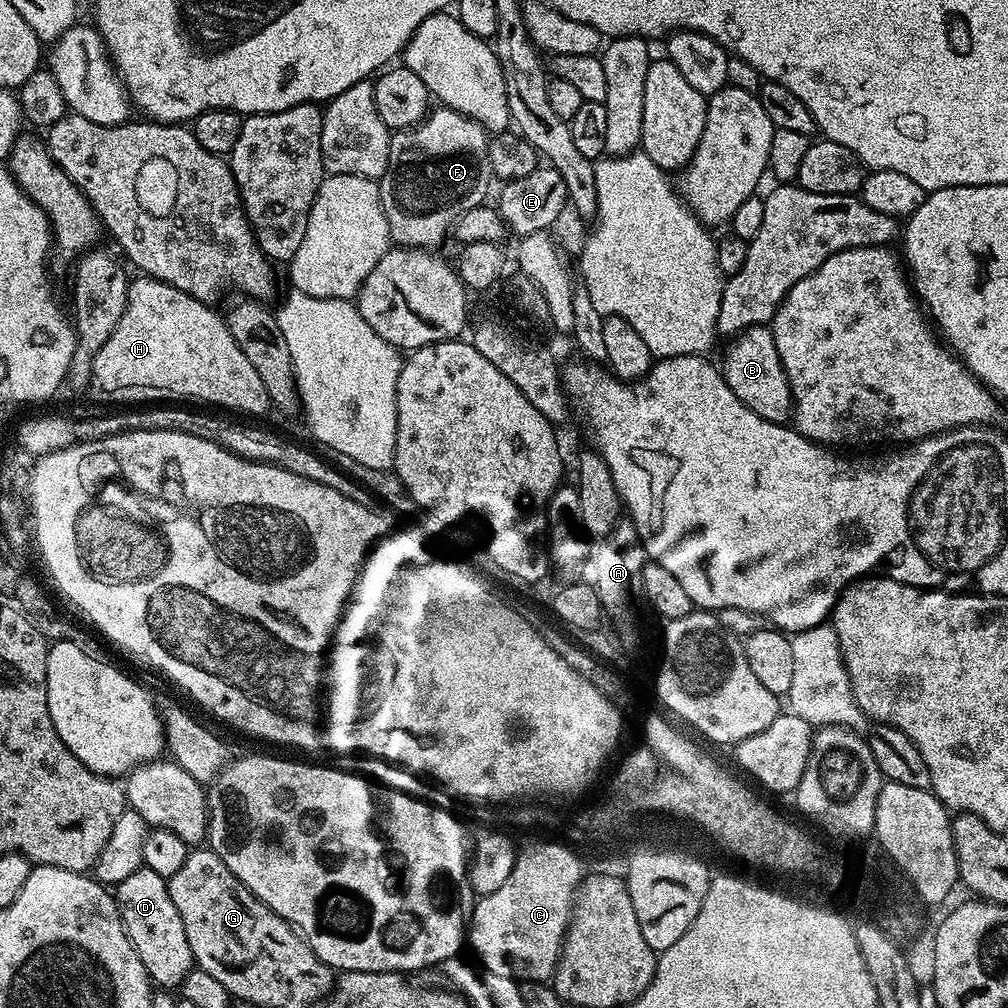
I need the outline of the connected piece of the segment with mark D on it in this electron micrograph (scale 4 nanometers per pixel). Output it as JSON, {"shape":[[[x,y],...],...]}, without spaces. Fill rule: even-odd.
{"shape":[[[141,866],[130,878],[115,885],[114,895],[120,920],[138,958],[142,958],[142,966],[146,966],[148,979],[164,990],[179,989],[186,974],[192,971],[194,961],[190,942],[186,942],[186,926],[182,926],[182,918],[178,918],[178,910],[170,902],[167,879]]]}

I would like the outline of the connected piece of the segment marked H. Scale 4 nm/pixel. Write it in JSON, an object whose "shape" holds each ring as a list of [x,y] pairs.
{"shape":[[[137,275],[128,285],[126,310],[114,326],[114,334],[92,359],[92,380],[108,392],[120,392],[123,388],[157,388],[172,396],[185,396],[188,400],[201,400],[204,404],[217,404],[232,412],[245,412],[245,417],[256,418],[269,411],[270,401],[262,378],[250,366],[250,358],[242,354],[234,334],[230,334],[225,317],[215,311],[215,307],[203,304],[198,298],[178,290],[153,276]]]}

